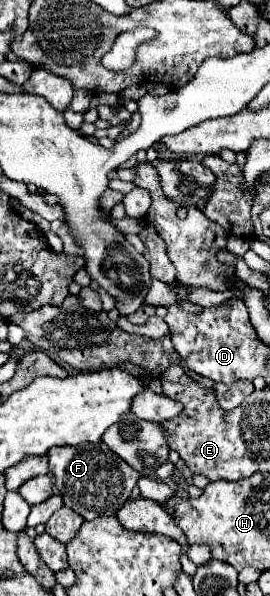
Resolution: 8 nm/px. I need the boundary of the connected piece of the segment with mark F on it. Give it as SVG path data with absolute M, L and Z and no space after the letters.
M83 443L81 447L51 447L49 449L49 471L55 477L55 485L63 503L77 511L85 521L99 515L113 515L129 499L139 477L119 455L113 455L105 443Z

